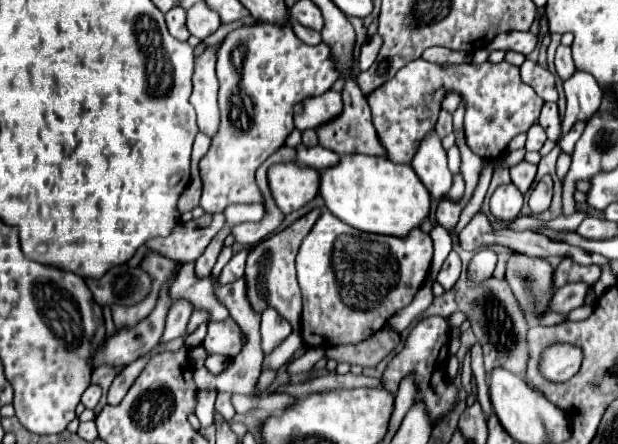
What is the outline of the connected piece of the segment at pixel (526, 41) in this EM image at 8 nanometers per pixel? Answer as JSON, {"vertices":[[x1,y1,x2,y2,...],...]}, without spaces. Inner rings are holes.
{"vertices":[[527,30,527,32,499,34,491,40,491,44,487,44,487,48,489,50,517,50,527,56,537,48,537,44,539,44,539,36,533,34,531,30]]}

